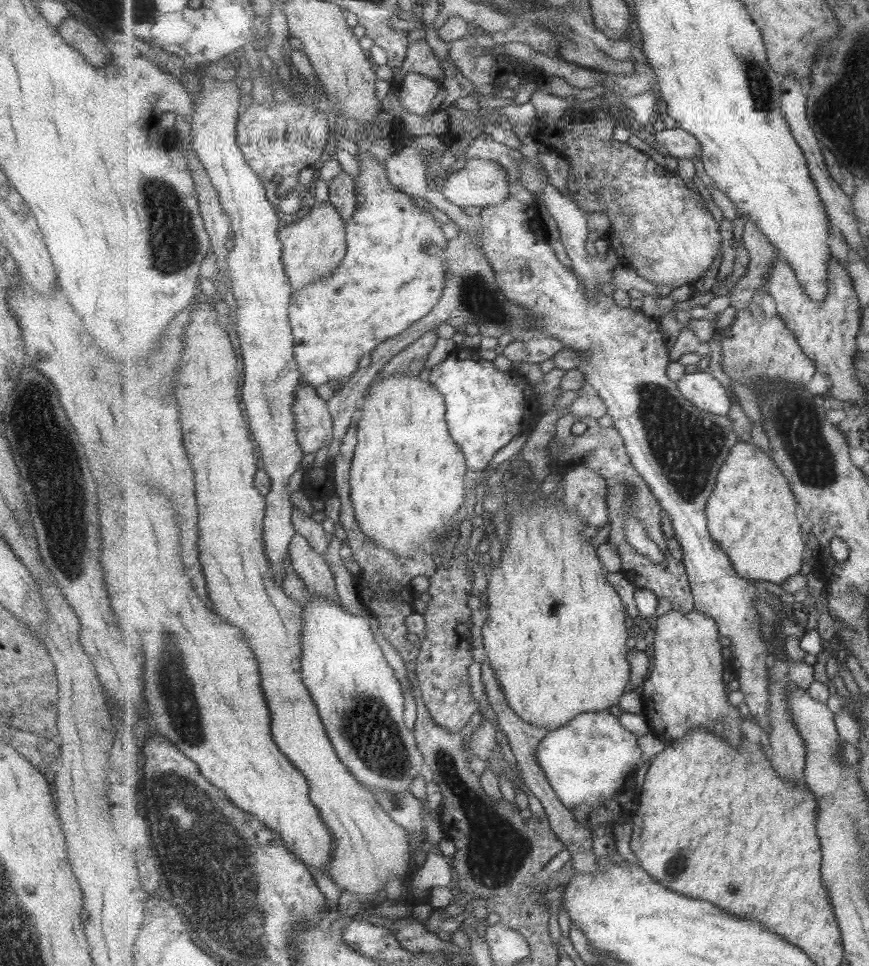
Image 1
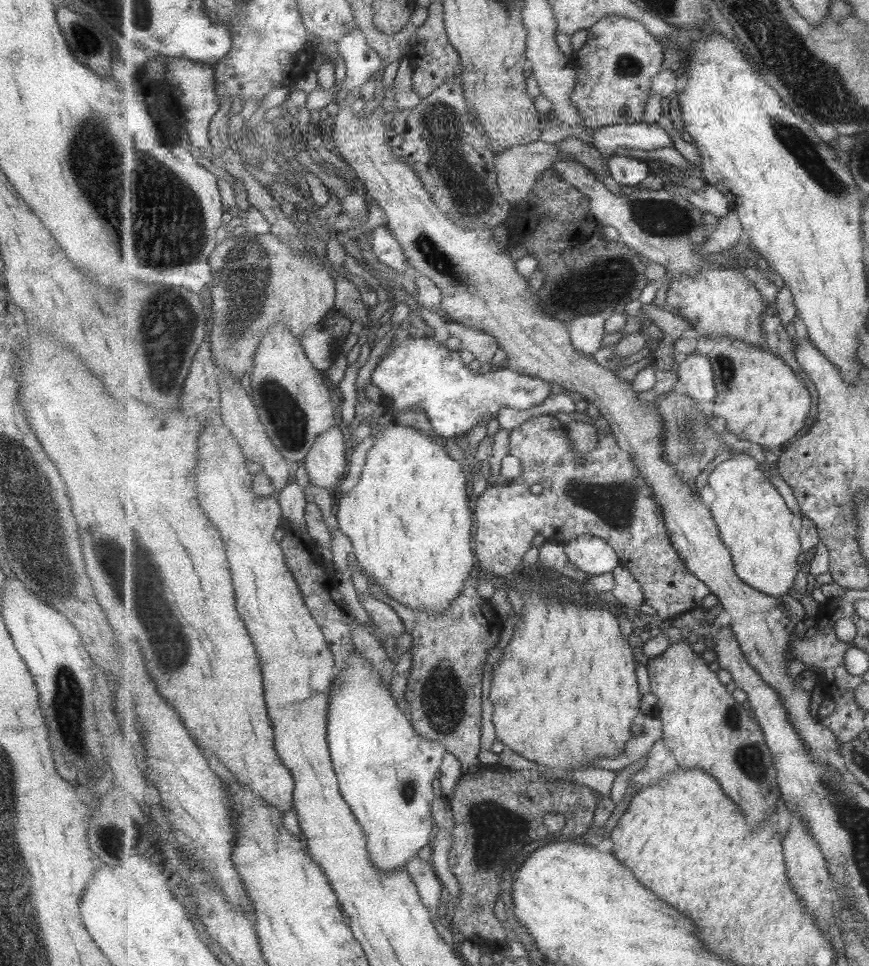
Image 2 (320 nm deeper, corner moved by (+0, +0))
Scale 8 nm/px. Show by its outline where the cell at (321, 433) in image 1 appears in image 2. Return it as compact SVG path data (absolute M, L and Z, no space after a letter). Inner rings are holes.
M337 426L324 432L304 460L309 482L330 491L337 491L349 471L350 444Z

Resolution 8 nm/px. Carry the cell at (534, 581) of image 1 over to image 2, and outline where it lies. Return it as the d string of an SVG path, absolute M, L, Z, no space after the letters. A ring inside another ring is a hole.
M535 584L528 585L532 587L531 593L523 595L523 610L521 618L515 628L514 635L511 637L509 645L502 652L502 661L493 667L493 677L490 683L490 697L493 704L493 724L495 726L496 738L504 745L509 746L516 756L521 756L527 760L540 764L546 768L545 775L549 777L558 777L561 779L571 780L569 772L586 768L588 762L593 762L597 758L617 758L626 751L627 743L634 737L631 728L635 724L637 714L641 712L641 690L639 690L639 682L637 682L637 674L635 674L635 656L629 642L619 628L618 616L615 616L609 609L586 609L584 606L577 607L561 599L549 599L549 597L541 597Z

